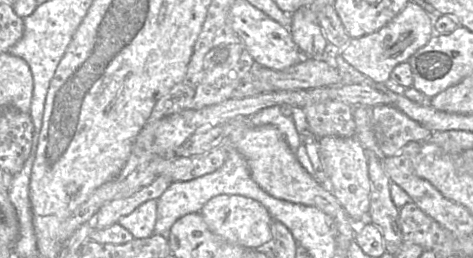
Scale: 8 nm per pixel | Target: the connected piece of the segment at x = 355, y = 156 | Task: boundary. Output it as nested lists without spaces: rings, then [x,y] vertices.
[[[325,136],[319,139],[320,159],[330,178],[331,192],[354,221],[359,221],[370,208],[371,181],[366,149],[356,138]]]

